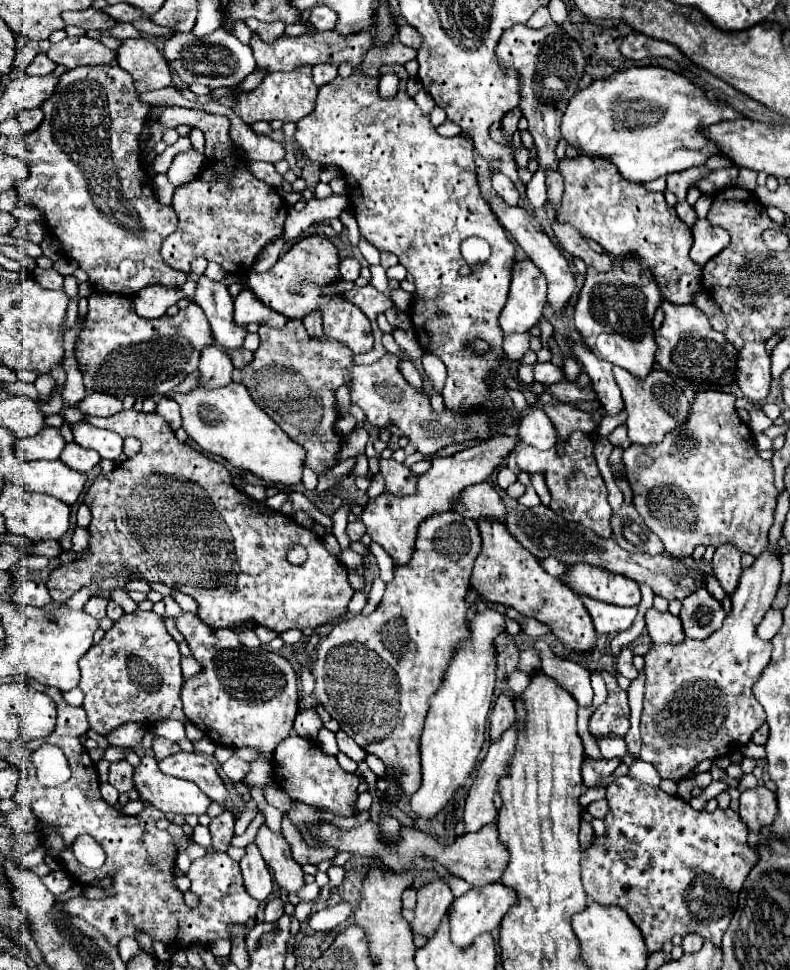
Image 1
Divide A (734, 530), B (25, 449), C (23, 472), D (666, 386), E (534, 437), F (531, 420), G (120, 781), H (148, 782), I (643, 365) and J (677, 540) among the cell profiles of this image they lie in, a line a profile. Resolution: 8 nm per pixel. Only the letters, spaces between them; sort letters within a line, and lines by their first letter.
A J
B
C
D
E F
G
H
I

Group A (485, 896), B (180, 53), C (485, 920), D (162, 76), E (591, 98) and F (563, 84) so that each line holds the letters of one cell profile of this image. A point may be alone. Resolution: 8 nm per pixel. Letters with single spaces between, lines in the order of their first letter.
A C
B
D
E
F

